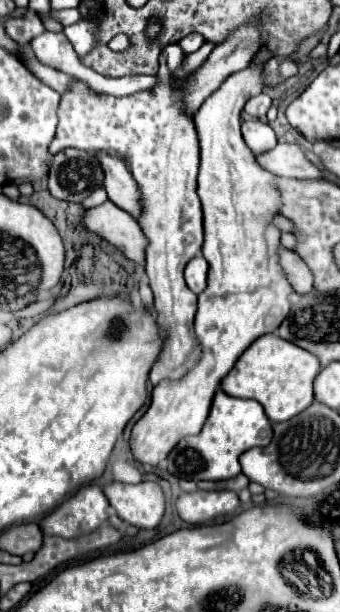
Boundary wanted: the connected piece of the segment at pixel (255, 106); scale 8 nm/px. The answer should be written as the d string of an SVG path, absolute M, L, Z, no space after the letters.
M259 94L259 96L253 96L251 100L247 100L247 104L245 104L243 110L245 110L249 116L263 118L269 108L271 108L271 98L269 98L267 94Z

